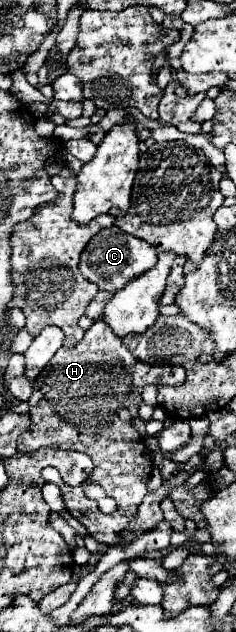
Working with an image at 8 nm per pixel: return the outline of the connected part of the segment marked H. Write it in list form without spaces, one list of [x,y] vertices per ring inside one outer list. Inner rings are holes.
[[[96,321],[84,335],[84,339],[74,345],[74,347],[60,347],[56,351],[56,355],[50,359],[50,363],[46,365],[46,369],[42,369],[42,373],[34,379],[34,391],[32,397],[28,399],[30,405],[30,429],[28,435],[26,431],[22,433],[22,437],[18,437],[17,451],[19,453],[27,453],[36,451],[42,447],[56,447],[56,449],[74,449],[86,453],[92,463],[94,463],[94,471],[83,485],[71,487],[65,484],[61,476],[59,476],[59,487],[62,492],[64,505],[68,507],[70,515],[76,517],[90,533],[96,541],[106,543],[106,545],[114,545],[120,543],[122,533],[126,533],[128,529],[132,529],[128,523],[134,521],[136,513],[138,513],[138,505],[142,503],[144,495],[148,493],[146,483],[150,479],[150,473],[154,469],[154,461],[152,461],[152,451],[146,447],[146,443],[142,443],[142,435],[138,433],[136,427],[132,427],[132,419],[138,415],[138,409],[142,405],[142,389],[146,385],[182,385],[186,381],[186,371],[180,365],[148,365],[140,359],[136,359],[122,343],[120,337],[114,337],[114,333],[110,333],[110,329],[106,329],[104,321]],[[87,483],[96,483],[102,485],[106,495],[112,497],[118,505],[118,509],[110,515],[102,513],[98,509],[96,501],[90,501],[85,495],[85,487]]]

